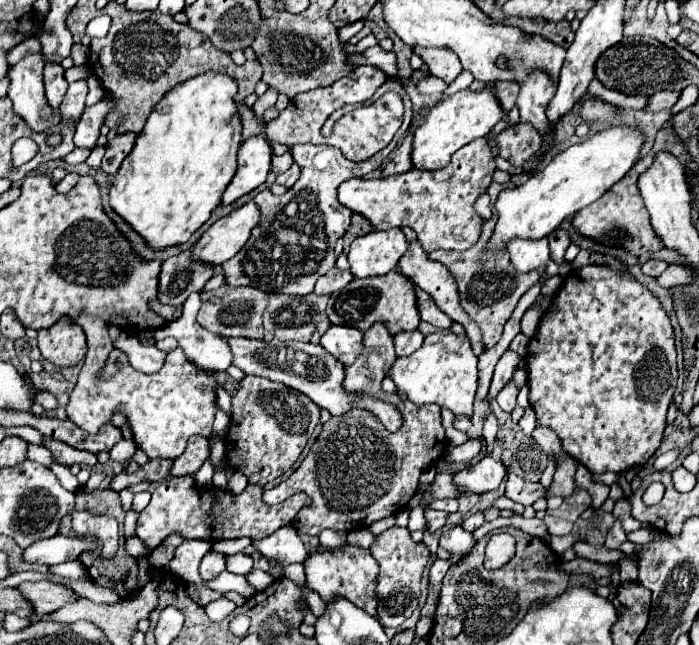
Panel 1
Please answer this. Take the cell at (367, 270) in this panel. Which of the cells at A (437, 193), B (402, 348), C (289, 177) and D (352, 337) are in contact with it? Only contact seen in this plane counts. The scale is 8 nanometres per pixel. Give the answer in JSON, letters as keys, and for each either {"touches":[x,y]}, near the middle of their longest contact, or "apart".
{"A":{"touches":[387,229]},"B":"apart","C":"apart","D":"apart"}

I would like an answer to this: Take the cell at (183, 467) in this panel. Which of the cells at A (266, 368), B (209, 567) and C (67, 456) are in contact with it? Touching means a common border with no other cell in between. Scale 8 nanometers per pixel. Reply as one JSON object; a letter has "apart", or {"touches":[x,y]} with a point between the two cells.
{"A":"apart","B":"apart","C":"apart"}

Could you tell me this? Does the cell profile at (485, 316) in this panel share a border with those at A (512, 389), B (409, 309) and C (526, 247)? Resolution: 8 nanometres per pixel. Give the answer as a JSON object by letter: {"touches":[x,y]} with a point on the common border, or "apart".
{"A":"apart","B":"apart","C":{"touches":[522,271]}}

